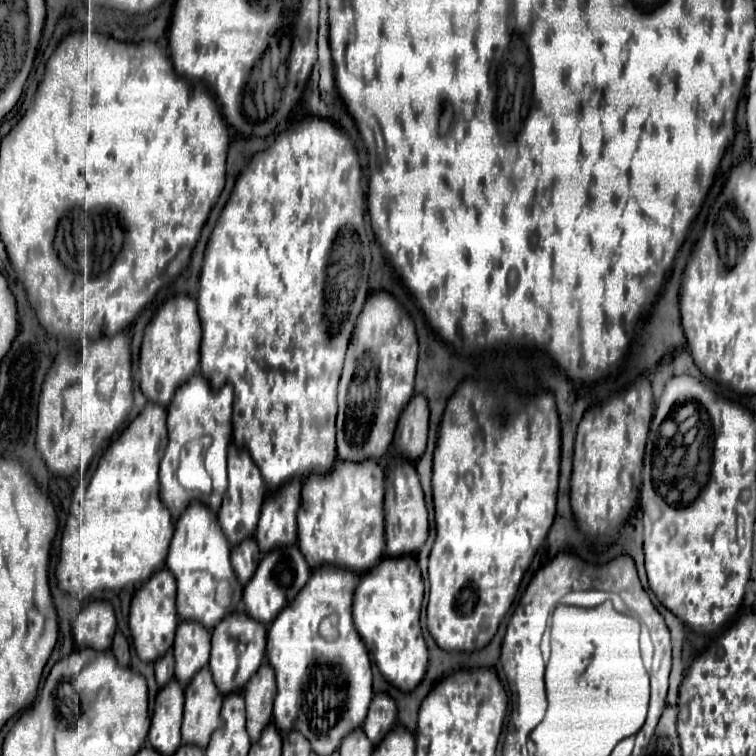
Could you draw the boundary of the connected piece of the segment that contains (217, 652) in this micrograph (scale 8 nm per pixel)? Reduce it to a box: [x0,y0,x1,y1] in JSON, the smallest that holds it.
[209,612,267,694]

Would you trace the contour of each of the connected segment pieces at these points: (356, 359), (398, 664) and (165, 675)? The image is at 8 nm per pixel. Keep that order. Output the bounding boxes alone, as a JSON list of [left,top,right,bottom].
[[337,292,417,460],[353,554,427,692],[155,650,175,688]]

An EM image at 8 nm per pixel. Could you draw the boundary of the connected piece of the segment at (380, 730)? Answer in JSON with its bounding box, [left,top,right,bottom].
[363,692,397,744]

